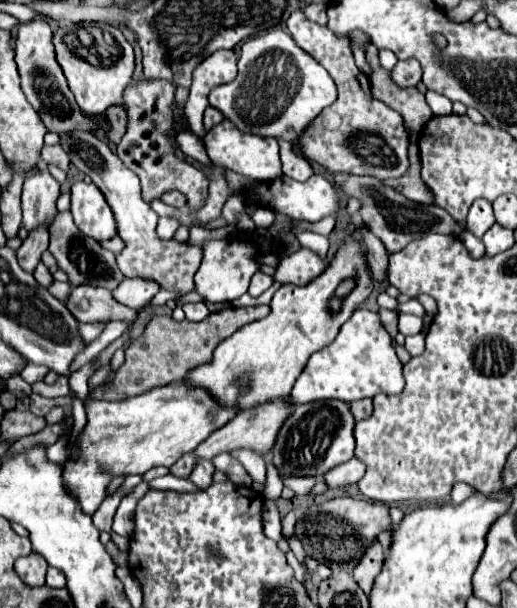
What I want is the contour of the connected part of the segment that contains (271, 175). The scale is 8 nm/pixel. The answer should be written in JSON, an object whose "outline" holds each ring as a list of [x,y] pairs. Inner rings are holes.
{"outline":[[[222,120],[206,134],[206,152],[210,160],[216,166],[224,166],[252,180],[274,180],[276,176],[282,174],[278,148],[280,146],[274,138],[260,138],[260,136],[244,134],[234,124],[230,124],[230,120]]]}

